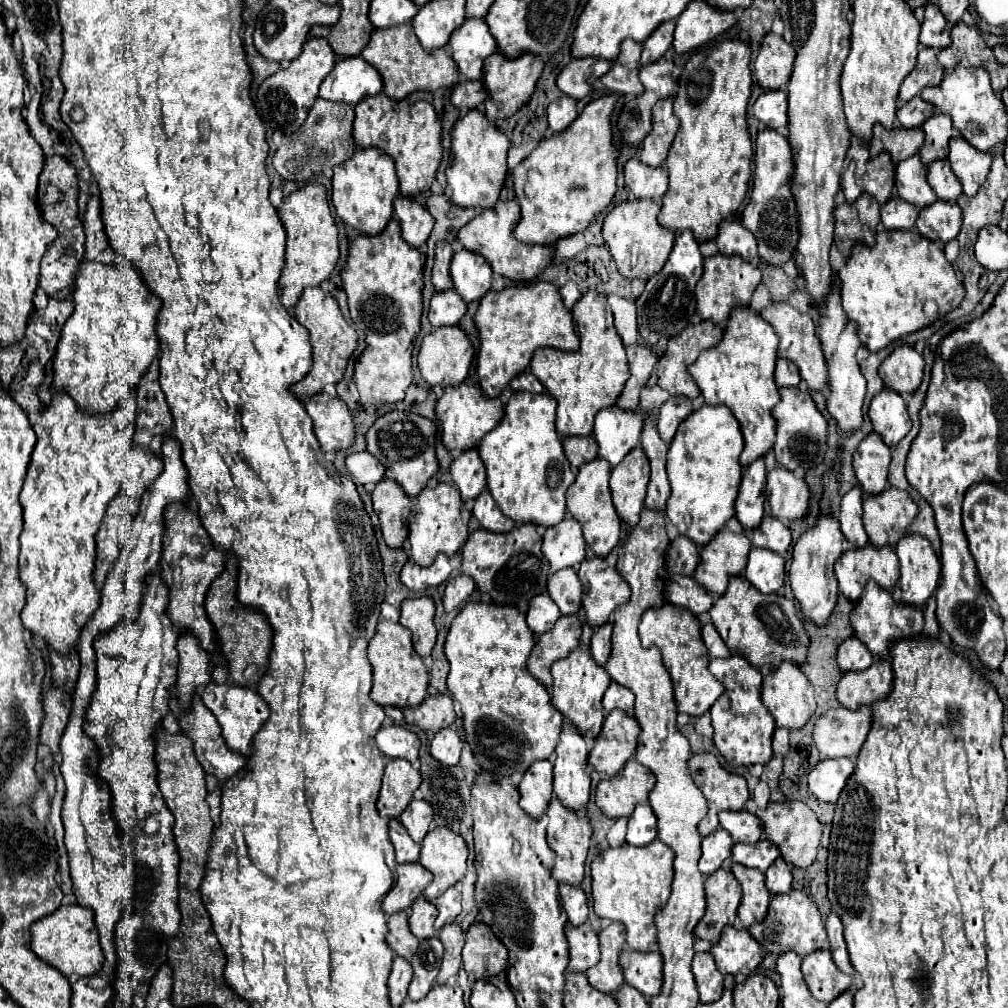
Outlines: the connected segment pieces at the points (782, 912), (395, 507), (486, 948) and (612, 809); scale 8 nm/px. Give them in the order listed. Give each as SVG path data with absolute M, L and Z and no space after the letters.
M802 891L774 895L766 919L758 925L750 925L748 931L768 953L776 953L776 955L786 951L796 951L798 955L806 957L808 953L818 951L826 939L826 931L818 907Z
M382 479L372 491L372 501L386 545L392 549L402 547L408 539L408 517L412 499L404 493L404 489L396 485L396 481Z
M474 923L466 931L466 945L462 949L462 963L472 979L492 979L500 975L508 965L506 947L494 937L494 933L482 925Z
M630 759L618 777L602 779L596 785L596 805L608 817L630 817L636 805L648 801L654 783L656 777L636 759Z

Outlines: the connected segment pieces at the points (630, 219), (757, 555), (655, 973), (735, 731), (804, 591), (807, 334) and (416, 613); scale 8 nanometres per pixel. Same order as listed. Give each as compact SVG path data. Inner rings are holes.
M636 199L616 205L604 219L602 237L612 253L612 259L618 265L618 271L628 279L648 281L668 261L668 255L676 239L676 231L662 227L656 219L658 213L660 213L660 203L656 203L654 199Z
M752 547L746 567L746 579L760 593L776 593L784 585L784 565L786 561L778 553Z
M628 951L620 953L620 967L624 981L638 989L648 999L662 987L662 955L658 951Z
M712 621L702 627L702 639L704 645L712 657L710 661L710 673L724 685L724 695L712 705L712 727L714 727L714 745L724 755L728 765L740 767L740 765L766 765L772 759L772 735L774 735L774 719L770 719L770 713L762 705L760 699L760 687L762 687L762 673L754 669L744 657L732 655L714 629ZM714 657L726 657L726 659L714 659Z
M820 515L818 523L812 529L804 531L794 543L792 565L788 571L790 585L802 615L814 621L816 625L826 625L828 617L832 615L832 609L836 607L838 581L834 577L834 563L842 555L842 541L844 541L844 535L840 531L838 519L834 515Z
M776 303L764 311L760 311L760 315L774 327L776 335L780 337L780 345L778 345L778 355L784 359L790 359L798 365L800 369L800 377L806 381L806 385L814 391L824 391L824 395L830 391L828 389L828 369L826 369L826 359L820 347L820 339L816 335L816 325L812 321L810 315L802 315L798 309L794 309L790 303Z
M430 597L406 599L400 605L400 625L410 629L414 649L420 657L430 655L436 643L436 627L434 627L434 601Z

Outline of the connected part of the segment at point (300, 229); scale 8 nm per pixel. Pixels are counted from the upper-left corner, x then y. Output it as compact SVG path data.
M310 183L286 197L278 207L278 215L286 229L286 267L278 283L280 301L292 311L306 287L318 287L322 281L330 279L340 257L338 229L328 207L326 189L318 183Z

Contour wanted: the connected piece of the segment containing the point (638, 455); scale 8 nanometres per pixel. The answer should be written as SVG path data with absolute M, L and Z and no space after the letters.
M638 445L632 449L622 463L612 469L610 489L614 497L614 507L624 523L634 527L638 523L640 511L644 509L644 497L650 477L648 457Z

